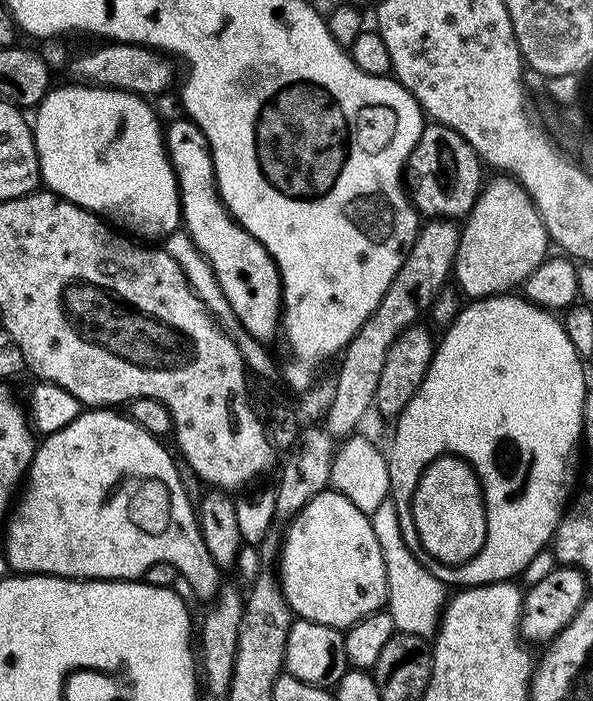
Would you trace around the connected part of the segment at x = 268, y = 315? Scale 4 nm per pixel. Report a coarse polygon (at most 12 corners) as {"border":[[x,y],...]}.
{"border":[[167,125],[183,231],[255,340],[282,328],[280,271],[233,220],[206,134]]}

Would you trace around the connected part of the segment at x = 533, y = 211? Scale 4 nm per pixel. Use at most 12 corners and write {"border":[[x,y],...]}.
{"border":[[489,179],[460,229],[455,287],[503,296],[550,252],[530,194]]}

